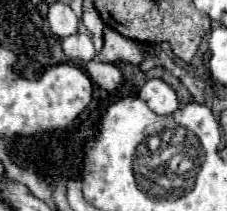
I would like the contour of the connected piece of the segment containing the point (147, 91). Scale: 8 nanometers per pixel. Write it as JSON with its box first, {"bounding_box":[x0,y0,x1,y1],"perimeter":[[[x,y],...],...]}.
{"bounding_box":[140,80,180,116],"perimeter":[[[148,80],[140,90],[140,98],[160,116],[170,116],[176,108],[180,108],[176,92],[164,80]]]}

